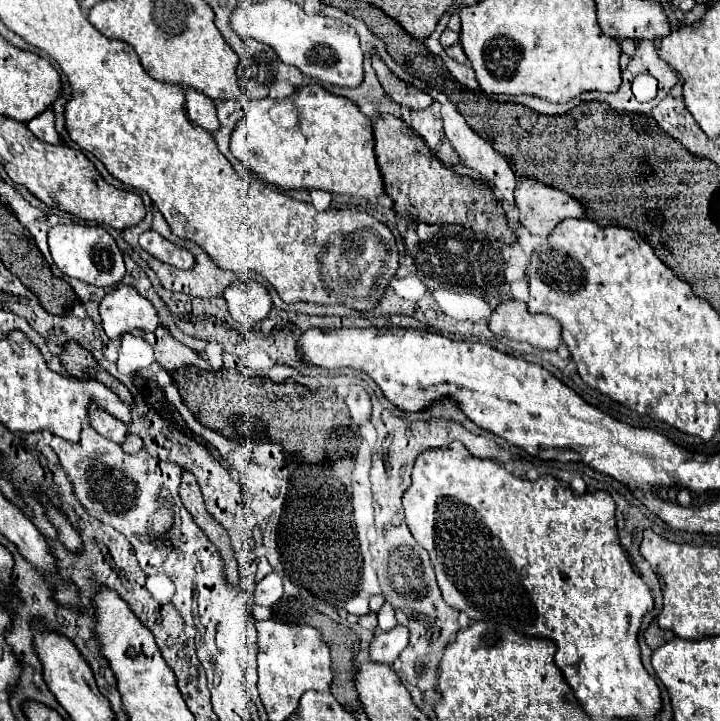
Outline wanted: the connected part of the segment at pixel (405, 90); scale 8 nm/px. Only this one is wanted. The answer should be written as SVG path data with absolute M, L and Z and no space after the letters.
M373 56L373 68L377 72L377 78L379 78L385 94L393 102L397 102L401 106L407 106L411 110L425 110L433 102L433 98L429 94L425 94L425 92L409 86L403 80L397 80L393 76L393 72L385 66L385 62L379 56Z

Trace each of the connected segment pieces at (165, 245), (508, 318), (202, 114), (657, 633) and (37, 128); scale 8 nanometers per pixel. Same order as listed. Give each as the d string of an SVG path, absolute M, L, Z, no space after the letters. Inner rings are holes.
M147 230L139 236L139 246L155 256L157 260L169 264L169 266L175 266L175 268L181 268L181 270L187 270L193 266L193 258L187 250L181 250L179 246L173 246L171 242L167 242L165 238L161 238L157 232L153 230ZM181 256L181 258L179 258Z
M503 300L489 316L489 330L517 342L529 342L535 348L557 350L561 344L561 326L545 314L529 314L525 302Z
M187 88L185 90L185 108L187 108L187 116L201 128L205 128L207 132L215 132L219 128L219 120L217 120L217 112L213 106L213 100L209 100L205 94Z
M655 622L645 630L645 642L649 644L649 648L651 650L655 650L655 648L659 648L659 646L663 646L663 644L667 644L675 634L671 632L671 630L663 630L663 628L659 628Z
M53 110L37 116L35 122L29 124L29 130L43 142L49 142L49 144L61 144L61 136L59 132L55 130L55 116L53 116Z

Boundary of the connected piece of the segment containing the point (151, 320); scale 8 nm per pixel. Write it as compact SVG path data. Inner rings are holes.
M117 286L99 302L99 316L109 340L121 338L127 332L153 332L159 322L155 308L133 286Z

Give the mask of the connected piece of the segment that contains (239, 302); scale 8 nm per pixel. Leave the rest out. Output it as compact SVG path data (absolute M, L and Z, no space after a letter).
M255 280L235 282L225 290L223 296L233 320L247 328L253 328L271 310L269 292Z

